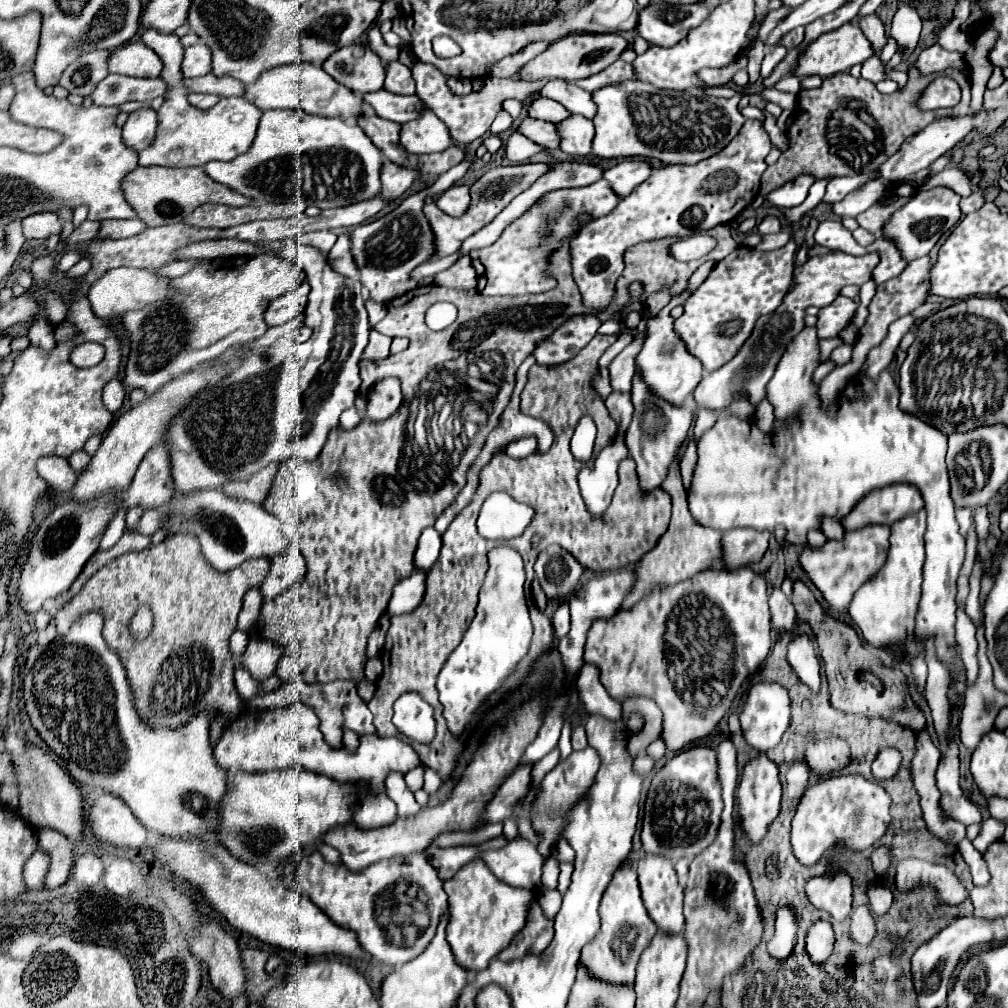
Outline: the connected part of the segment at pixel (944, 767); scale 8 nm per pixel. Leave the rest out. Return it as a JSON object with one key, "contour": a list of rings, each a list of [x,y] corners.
{"contour":[[[950,730],[952,744],[948,752],[942,756],[938,772],[936,772],[936,786],[940,790],[940,808],[944,808],[944,816],[952,816],[952,820],[960,820],[962,824],[982,822],[982,814],[978,806],[967,797],[960,787],[960,748],[956,744],[954,730]]]}

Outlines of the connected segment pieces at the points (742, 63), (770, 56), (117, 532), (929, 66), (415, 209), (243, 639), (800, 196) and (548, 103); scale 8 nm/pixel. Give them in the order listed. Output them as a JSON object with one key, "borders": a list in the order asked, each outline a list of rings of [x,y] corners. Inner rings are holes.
{"borders":[[[[740,56],[732,64],[720,69],[703,68],[698,76],[706,86],[722,86],[732,81],[740,69],[747,68],[748,58]]],[[[776,46],[776,48],[772,48],[766,56],[764,56],[764,60],[762,60],[762,70],[760,70],[760,76],[762,78],[766,78],[766,76],[770,76],[770,72],[778,66],[778,62],[786,56],[786,48],[784,46]]],[[[120,506],[112,518],[112,522],[108,522],[108,528],[104,530],[102,534],[102,540],[100,540],[100,550],[108,550],[112,548],[124,534],[126,530],[126,524],[124,524],[124,508]]],[[[934,44],[930,48],[926,48],[920,56],[918,56],[918,70],[922,74],[940,74],[944,72],[948,66],[956,66],[956,68],[964,68],[966,76],[970,78],[970,70],[966,66],[964,54],[960,52],[948,52],[944,50],[940,44]]],[[[428,186],[426,190],[420,190],[406,200],[400,202],[398,208],[388,212],[386,216],[370,222],[360,224],[354,228],[352,236],[352,254],[362,274],[362,284],[368,288],[368,294],[378,300],[386,302],[392,298],[398,298],[406,294],[408,290],[416,288],[418,282],[410,276],[414,268],[428,262],[436,254],[436,240],[432,236],[432,228],[428,224],[428,218],[424,216],[424,200],[428,194],[438,194],[434,186]]],[[[236,630],[236,632],[230,636],[230,652],[234,654],[234,658],[236,658],[236,660],[244,654],[246,646],[248,646],[248,634],[246,634],[246,632]]],[[[798,176],[796,180],[790,180],[788,184],[782,184],[780,188],[772,190],[766,200],[772,206],[780,206],[780,208],[794,208],[800,206],[806,196],[808,196],[808,188],[814,184],[812,176]]],[[[538,96],[536,100],[532,100],[532,102],[528,104],[528,116],[556,124],[556,122],[568,118],[570,114],[566,112],[566,108],[564,108],[562,104],[556,104],[556,102],[550,100],[550,98]]]]}

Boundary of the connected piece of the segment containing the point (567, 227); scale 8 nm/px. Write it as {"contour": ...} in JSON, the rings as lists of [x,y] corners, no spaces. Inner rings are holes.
{"contour":[[[602,178],[584,188],[556,190],[542,196],[528,212],[514,220],[502,236],[488,248],[472,250],[472,266],[478,274],[478,290],[488,296],[518,296],[518,294],[540,294],[556,286],[556,278],[544,276],[548,256],[560,248],[562,240],[568,238],[578,226],[576,216],[588,212],[594,218],[610,214],[620,202],[620,196],[612,192],[610,184]]]}

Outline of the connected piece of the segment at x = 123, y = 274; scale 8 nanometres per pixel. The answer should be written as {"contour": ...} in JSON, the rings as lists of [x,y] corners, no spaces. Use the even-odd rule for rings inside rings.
{"contour":[[[114,268],[114,270],[108,270],[96,282],[90,284],[86,298],[90,300],[90,306],[92,306],[92,310],[94,310],[94,314],[98,318],[110,320],[110,318],[116,318],[118,314],[122,314],[126,310],[144,308],[146,304],[150,304],[154,300],[160,300],[160,298],[164,298],[168,294],[170,294],[168,280],[158,278],[150,270],[140,270],[140,268]]]}

